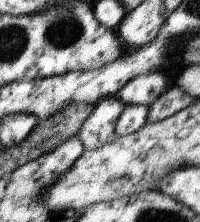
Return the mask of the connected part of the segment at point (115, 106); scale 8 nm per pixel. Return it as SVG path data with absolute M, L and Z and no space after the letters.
M107 96L93 106L93 113L87 117L78 135L86 151L99 149L118 138L115 123L123 109L124 103L115 96Z

